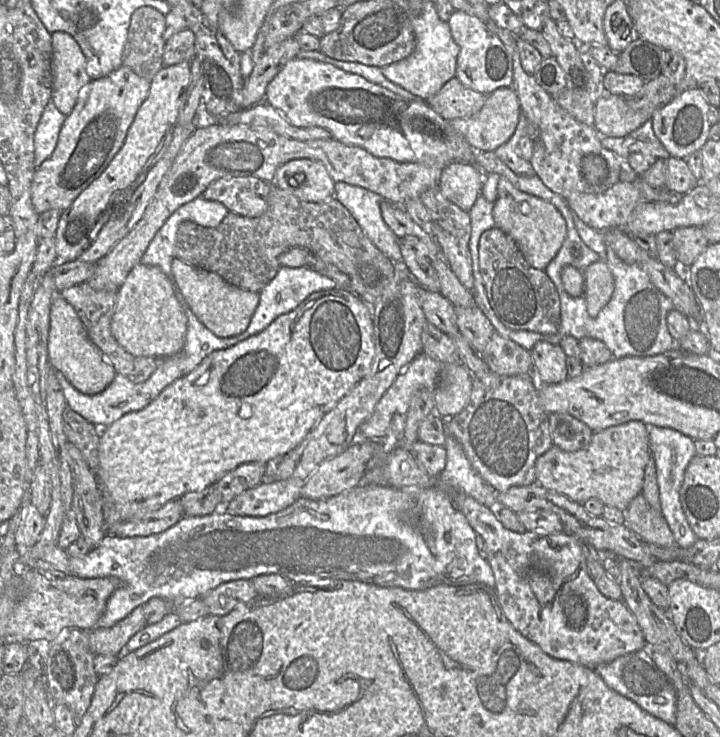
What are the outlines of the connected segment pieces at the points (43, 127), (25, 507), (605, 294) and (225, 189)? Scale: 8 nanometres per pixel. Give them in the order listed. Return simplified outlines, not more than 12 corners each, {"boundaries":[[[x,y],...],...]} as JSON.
{"boundaries":[[[50,100],[34,134],[38,168],[54,151],[66,116]],[[26,499],[19,509],[16,549],[24,555],[40,539],[45,517]],[[603,260],[584,270],[584,297],[595,318],[614,292]],[[254,177],[221,179],[202,197],[228,212],[257,218],[270,184]]]}

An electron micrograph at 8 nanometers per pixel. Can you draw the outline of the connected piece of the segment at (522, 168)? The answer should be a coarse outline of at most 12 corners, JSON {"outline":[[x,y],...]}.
{"outline":[[522,114],[512,137],[495,150],[514,173],[535,174],[530,161],[521,157],[520,139],[527,118]]}

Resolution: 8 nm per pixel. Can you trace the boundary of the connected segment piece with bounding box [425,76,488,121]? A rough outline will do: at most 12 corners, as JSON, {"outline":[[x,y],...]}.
{"outline":[[454,76],[425,102],[447,121],[475,115],[488,95]]}

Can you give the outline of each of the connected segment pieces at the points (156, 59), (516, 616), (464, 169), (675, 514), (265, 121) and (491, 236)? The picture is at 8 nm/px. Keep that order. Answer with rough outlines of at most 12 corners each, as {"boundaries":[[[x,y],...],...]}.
{"boundaries":[[[137,9],[122,65],[151,81],[163,67],[165,15]],[[461,491],[514,629],[590,669],[647,649],[579,539],[506,529]],[[451,162],[442,171],[444,197],[470,212],[484,177],[474,163]],[[647,425],[660,511],[676,545],[697,536],[680,502],[695,440]],[[264,101],[220,123],[265,128],[300,141],[333,139],[324,128],[293,126]],[[498,227],[482,233],[480,273],[509,329],[555,334],[556,287]]]}

